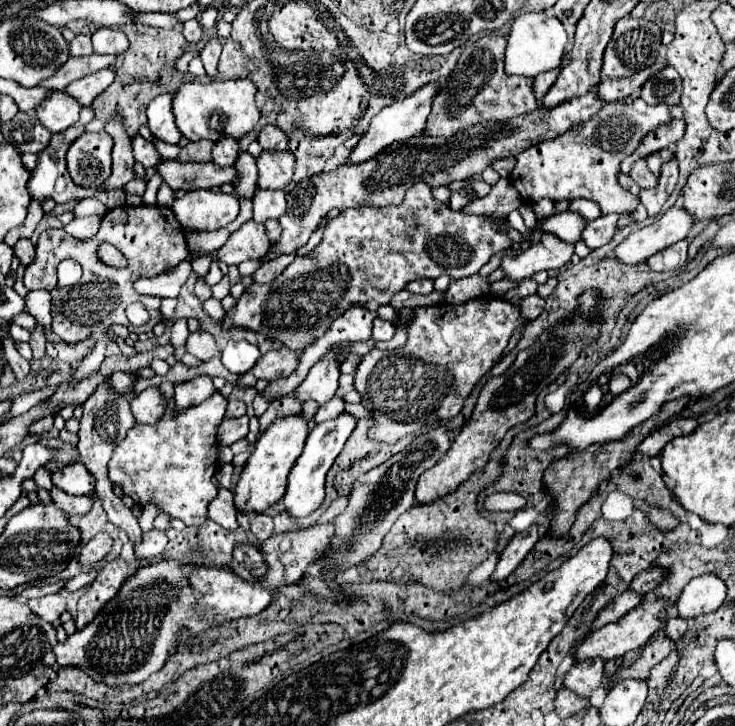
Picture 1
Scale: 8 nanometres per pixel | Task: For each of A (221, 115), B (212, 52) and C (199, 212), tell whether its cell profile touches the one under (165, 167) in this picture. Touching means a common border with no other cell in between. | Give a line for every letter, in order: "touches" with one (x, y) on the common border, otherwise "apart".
A: apart
B: apart
C: touches (196, 190)

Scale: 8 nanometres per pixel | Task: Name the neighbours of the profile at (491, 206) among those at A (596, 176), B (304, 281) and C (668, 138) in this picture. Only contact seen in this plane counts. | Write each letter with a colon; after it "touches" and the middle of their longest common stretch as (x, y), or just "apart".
A: touches (516, 189)
B: touches (471, 214)
C: apart

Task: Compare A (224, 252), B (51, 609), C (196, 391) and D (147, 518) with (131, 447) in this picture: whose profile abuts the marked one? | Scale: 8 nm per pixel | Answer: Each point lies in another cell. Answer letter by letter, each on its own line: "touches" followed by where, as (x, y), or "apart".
A: apart
B: apart
C: touches (191, 405)
D: touches (152, 505)

